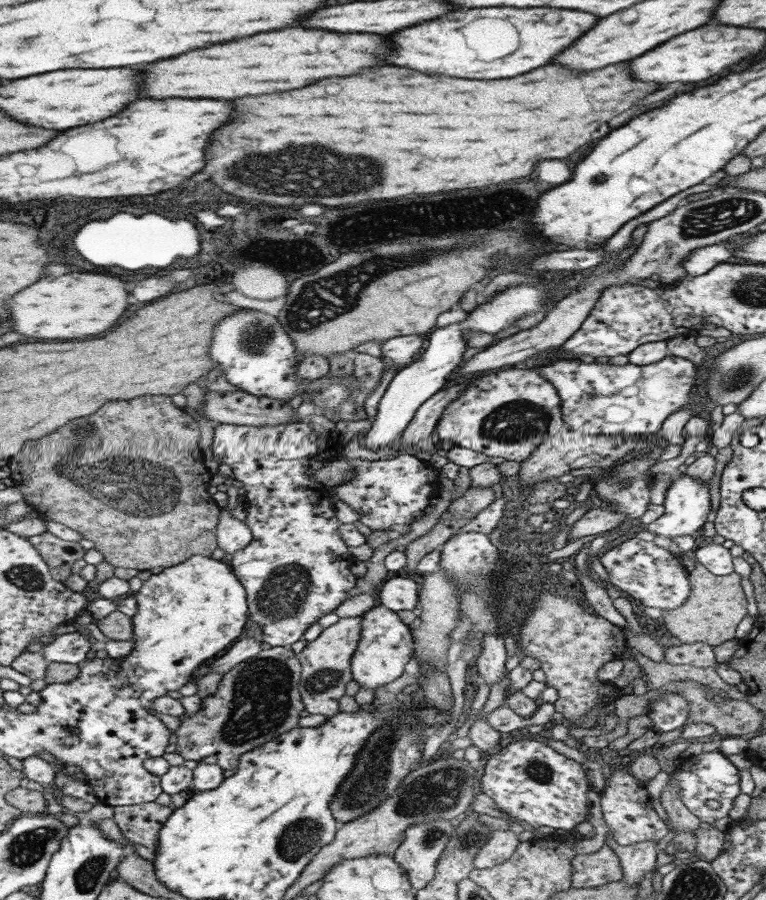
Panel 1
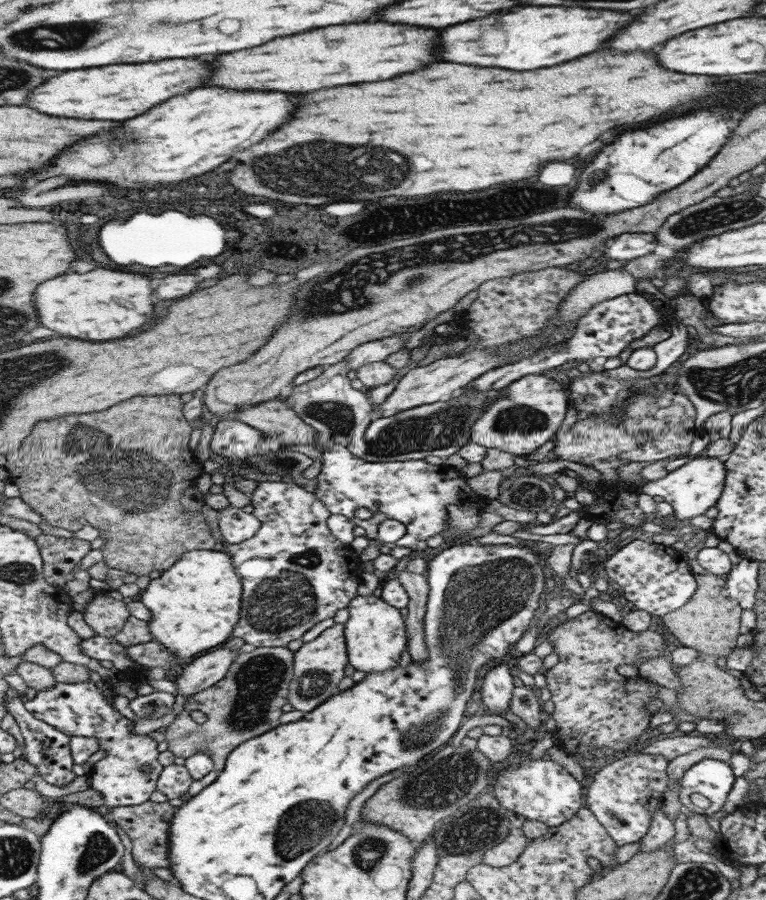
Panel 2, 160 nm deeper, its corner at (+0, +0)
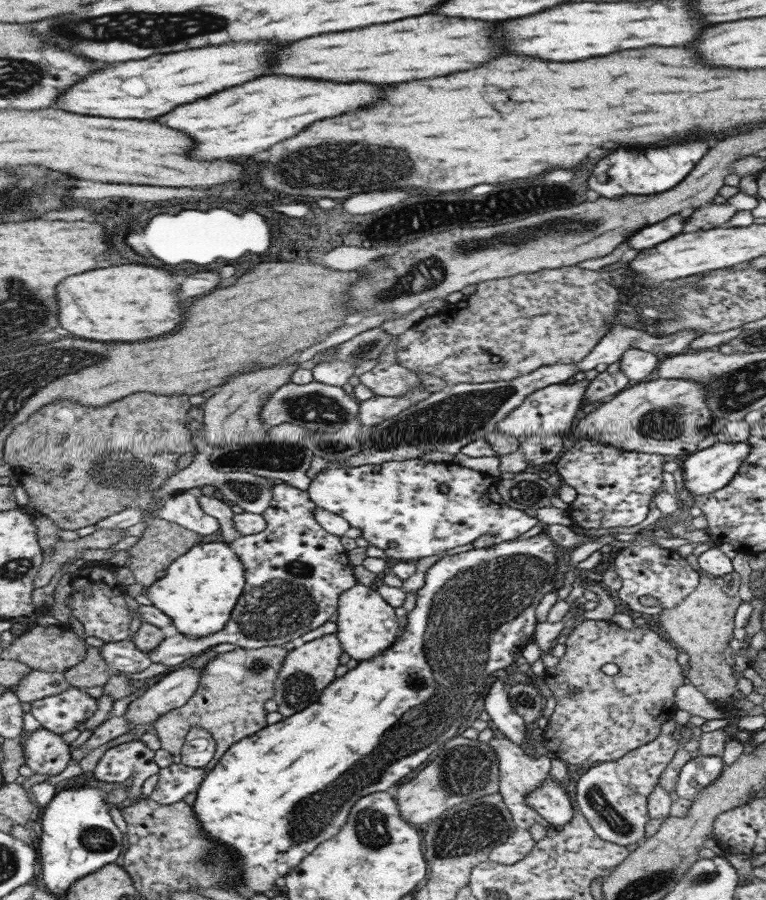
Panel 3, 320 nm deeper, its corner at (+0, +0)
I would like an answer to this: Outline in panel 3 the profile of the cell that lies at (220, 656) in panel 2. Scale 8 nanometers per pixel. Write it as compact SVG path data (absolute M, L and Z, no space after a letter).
M183 664L162 676L161 680L129 702L124 718L130 724L147 724L159 715L183 706L196 690L201 680L200 669Z

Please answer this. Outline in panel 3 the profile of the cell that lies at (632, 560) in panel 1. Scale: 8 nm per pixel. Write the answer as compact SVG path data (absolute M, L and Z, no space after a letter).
M631 546L620 549L613 560L613 572L621 580L621 588L614 595L627 604L631 611L654 616L677 606L697 587L699 578L684 558L673 550L659 546Z

